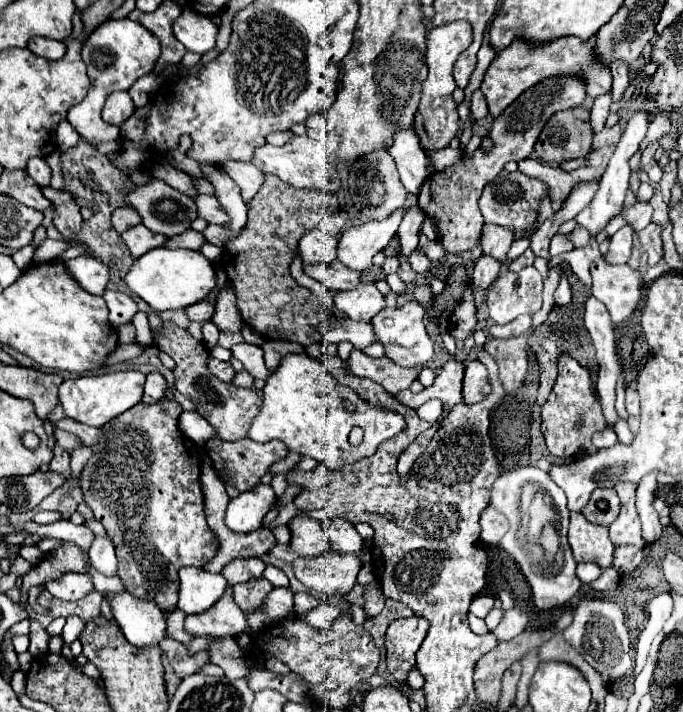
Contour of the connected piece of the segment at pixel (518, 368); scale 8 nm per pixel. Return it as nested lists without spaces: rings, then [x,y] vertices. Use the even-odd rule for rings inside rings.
[[[526,335],[506,339],[490,339],[484,345],[484,351],[494,357],[500,369],[500,381],[506,393],[518,389],[528,371],[528,355],[526,355]]]

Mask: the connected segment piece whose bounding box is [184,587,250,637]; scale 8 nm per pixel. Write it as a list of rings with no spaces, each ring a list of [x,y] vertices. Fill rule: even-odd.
[[[230,587],[226,589],[226,595],[210,607],[210,611],[198,613],[198,615],[186,615],[184,619],[186,633],[192,637],[202,637],[202,635],[214,635],[214,637],[238,637],[242,633],[248,633],[248,621],[230,599]]]

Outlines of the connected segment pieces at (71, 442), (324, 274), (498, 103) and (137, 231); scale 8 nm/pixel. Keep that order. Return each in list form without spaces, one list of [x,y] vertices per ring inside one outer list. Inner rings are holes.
[[[54,431],[54,437],[56,441],[66,449],[66,451],[74,451],[74,449],[80,449],[84,443],[80,439],[74,437],[74,433],[70,431]]]
[[[334,261],[330,263],[330,267],[322,267],[322,265],[316,265],[316,267],[304,267],[304,271],[322,281],[328,289],[334,289],[334,291],[346,291],[344,287],[356,287],[360,283],[360,271],[354,271],[354,269],[348,269],[346,265],[342,265],[340,261]]]
[[[556,39],[556,43],[546,43],[546,47],[538,47],[538,51],[530,51],[530,47],[522,47],[522,43],[512,43],[506,51],[500,51],[494,61],[490,63],[484,81],[482,81],[482,93],[488,99],[490,115],[496,119],[502,115],[502,111],[514,103],[526,89],[540,83],[546,77],[556,75],[582,75],[588,83],[588,95],[600,97],[610,93],[612,89],[612,73],[604,63],[598,63],[594,59],[594,39],[582,41],[582,39]]]
[[[142,223],[126,229],[120,237],[122,237],[122,241],[126,243],[126,247],[128,247],[128,251],[132,253],[134,259],[138,259],[140,255],[144,255],[144,253],[150,251],[150,249],[160,247],[160,245],[166,241],[164,235],[152,233],[152,231],[146,229]]]

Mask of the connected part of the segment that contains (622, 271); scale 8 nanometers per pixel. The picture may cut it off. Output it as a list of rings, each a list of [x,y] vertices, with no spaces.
[[[602,259],[594,261],[592,273],[592,295],[600,299],[610,311],[612,323],[624,323],[638,307],[642,299],[642,277],[628,265],[608,265]]]

